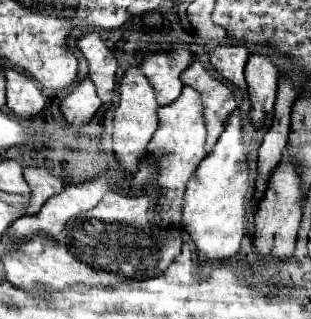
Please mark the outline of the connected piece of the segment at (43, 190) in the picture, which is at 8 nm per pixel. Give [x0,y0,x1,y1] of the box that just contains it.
[23,168,63,216]

